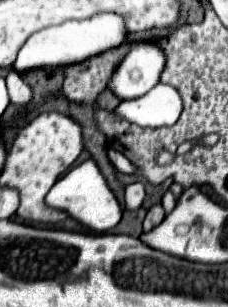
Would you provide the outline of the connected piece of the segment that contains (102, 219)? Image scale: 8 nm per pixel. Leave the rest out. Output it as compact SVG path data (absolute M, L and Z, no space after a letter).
M93 159L83 161L81 165L73 167L69 173L65 173L49 193L49 205L55 209L65 209L73 219L83 223L93 233L108 232L121 220L123 211L115 197L115 193L109 189L105 177L101 175L97 163Z

